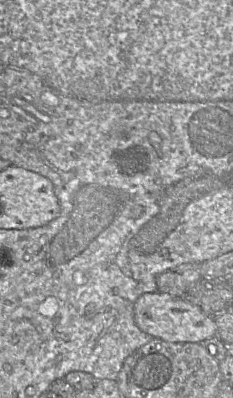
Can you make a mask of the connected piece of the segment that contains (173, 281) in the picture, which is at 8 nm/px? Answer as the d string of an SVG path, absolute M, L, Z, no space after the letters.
M184 263L157 276L157 291L183 297L185 290L200 278L200 264Z

